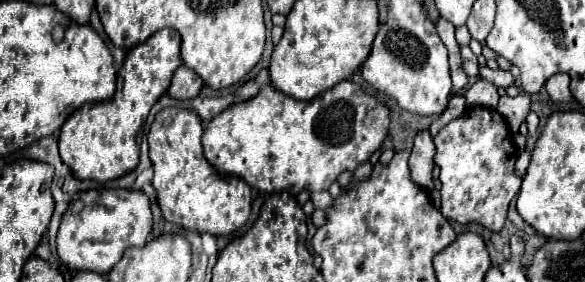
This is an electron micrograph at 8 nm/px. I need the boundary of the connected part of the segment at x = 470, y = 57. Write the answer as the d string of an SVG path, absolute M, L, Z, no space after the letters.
M462 47L462 61L464 61L464 71L470 75L470 77L480 77L480 71L478 71L478 59L476 55L472 53L470 47Z

